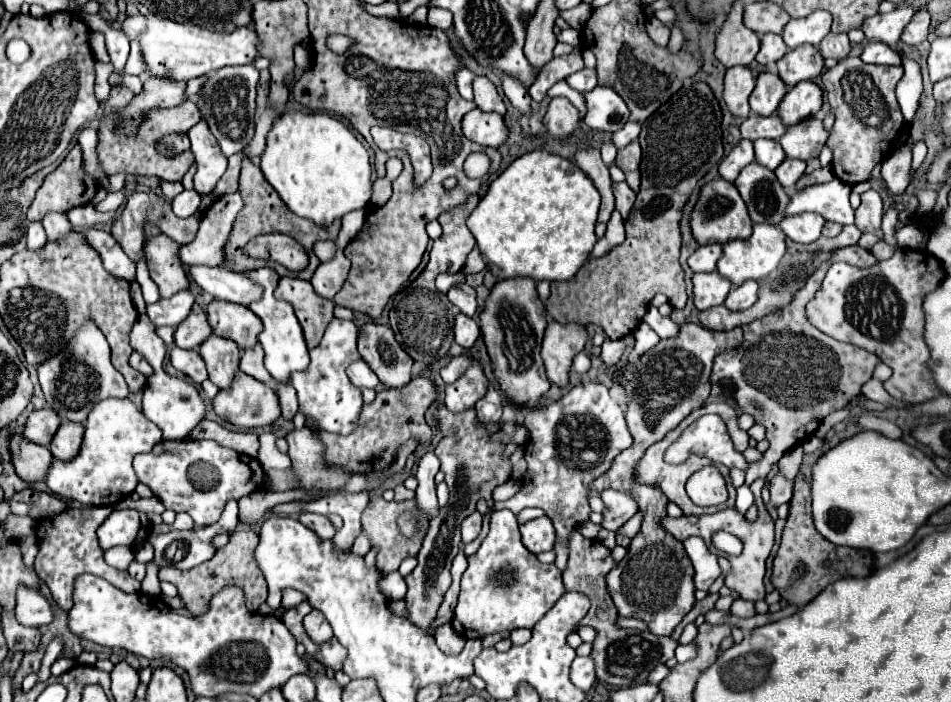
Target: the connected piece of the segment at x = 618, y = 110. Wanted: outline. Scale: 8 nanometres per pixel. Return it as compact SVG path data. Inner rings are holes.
M594 87L592 91L584 93L588 113L584 123L596 131L618 131L628 121L628 107L622 97L610 87Z

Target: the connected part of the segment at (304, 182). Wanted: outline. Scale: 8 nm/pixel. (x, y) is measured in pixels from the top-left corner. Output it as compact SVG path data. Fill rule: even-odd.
M286 111L280 115L268 131L266 149L260 157L260 169L286 207L300 217L312 219L318 227L328 227L336 217L342 217L354 209L364 209L372 195L372 167L368 151L342 121L328 113Z

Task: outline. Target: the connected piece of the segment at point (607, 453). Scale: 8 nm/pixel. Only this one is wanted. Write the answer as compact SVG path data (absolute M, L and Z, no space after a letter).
M582 383L572 387L560 401L526 411L524 425L530 429L530 441L524 447L528 471L522 479L520 491L506 501L498 501L494 511L510 509L512 513L520 513L524 507L542 507L556 529L554 563L564 571L568 559L566 539L590 515L590 483L594 477L608 471L610 463L620 451L630 447L632 435L626 427L624 411L610 397L608 387L600 383Z

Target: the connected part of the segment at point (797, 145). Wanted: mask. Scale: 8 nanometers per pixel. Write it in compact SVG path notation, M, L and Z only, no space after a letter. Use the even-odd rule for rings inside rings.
M810 117L798 125L788 127L786 135L782 135L780 139L780 145L786 157L808 161L820 155L826 139L828 139L828 131L824 129L822 121L816 117Z

